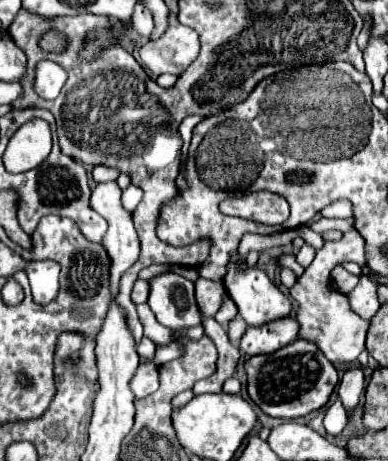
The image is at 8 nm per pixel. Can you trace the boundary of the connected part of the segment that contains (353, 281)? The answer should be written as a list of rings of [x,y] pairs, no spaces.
[[[339,263],[339,265],[335,265],[335,269],[331,273],[331,283],[333,283],[333,287],[337,287],[337,291],[351,293],[355,289],[355,285],[359,283],[359,277],[351,275],[349,271],[345,271],[343,265]]]

